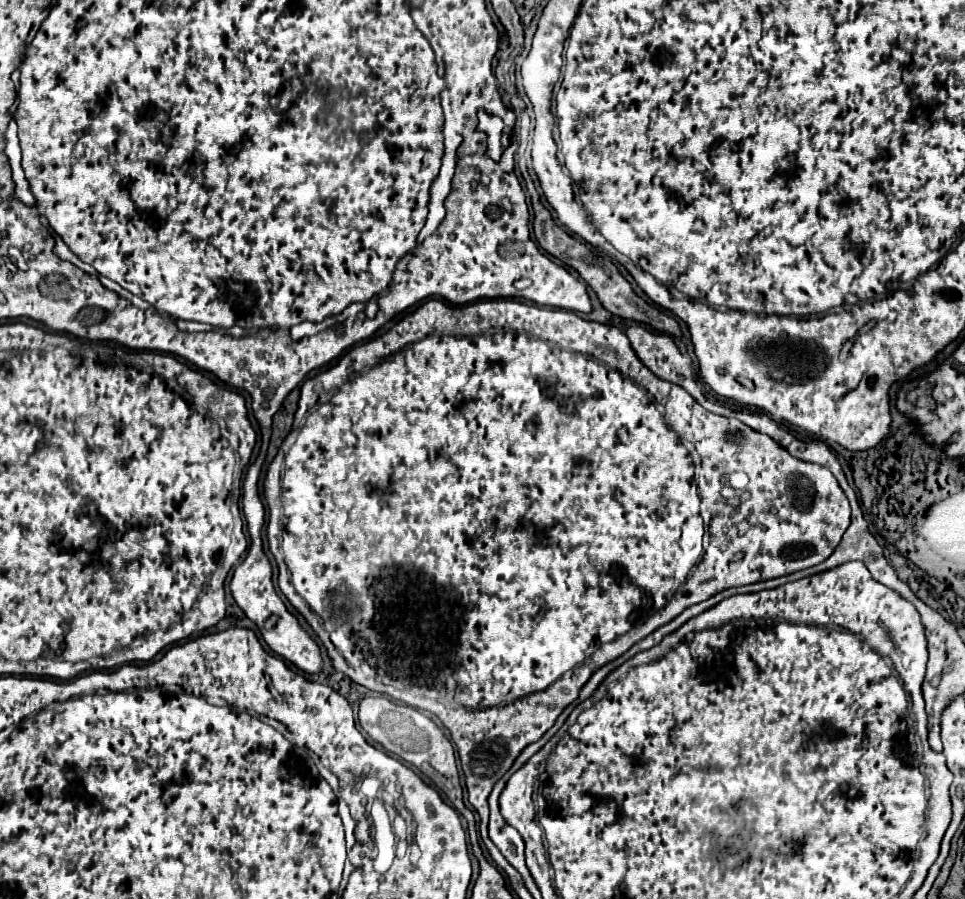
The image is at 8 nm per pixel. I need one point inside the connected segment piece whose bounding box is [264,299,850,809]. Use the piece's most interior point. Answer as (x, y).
(504, 504)

